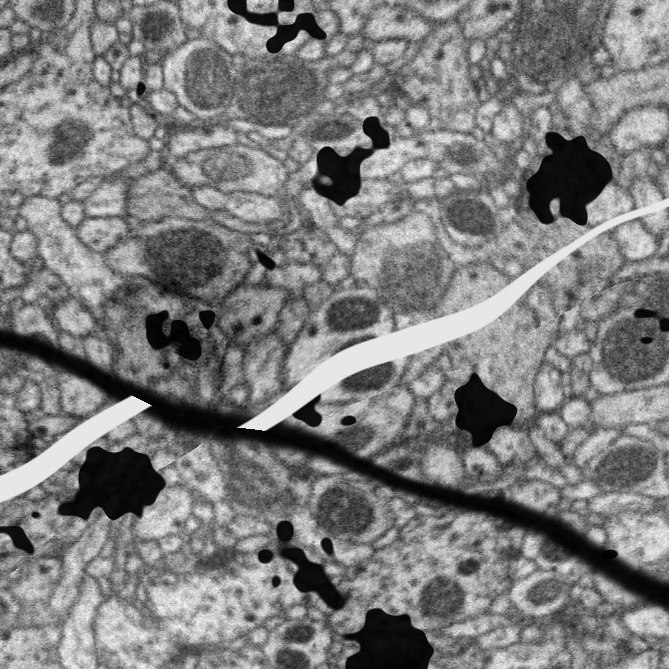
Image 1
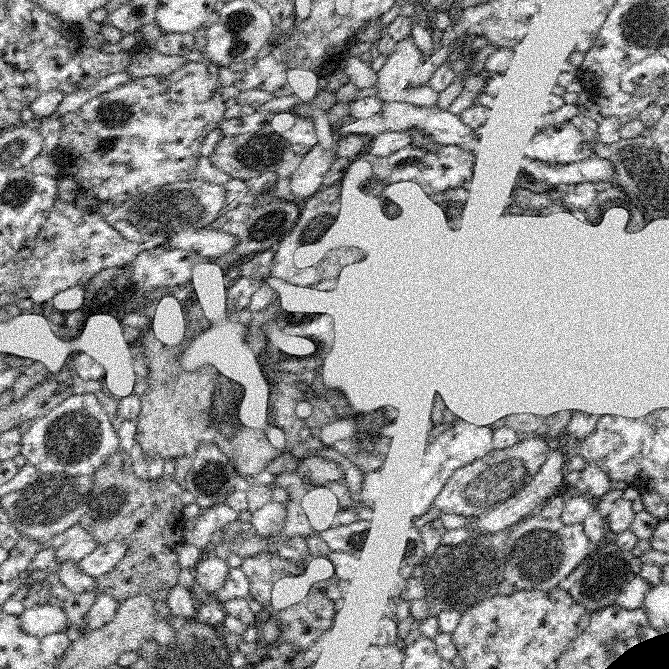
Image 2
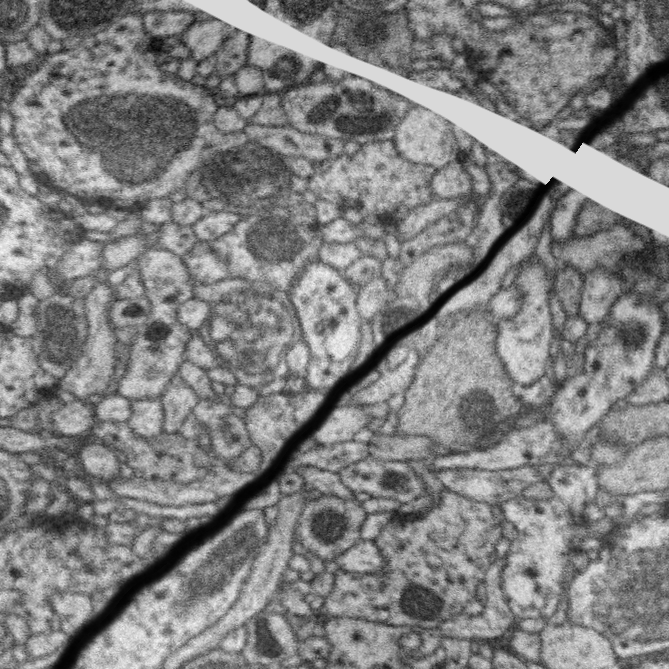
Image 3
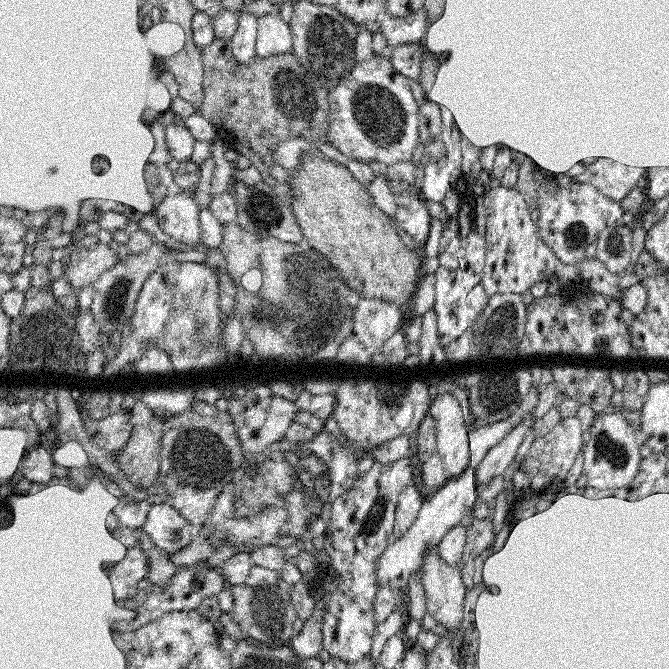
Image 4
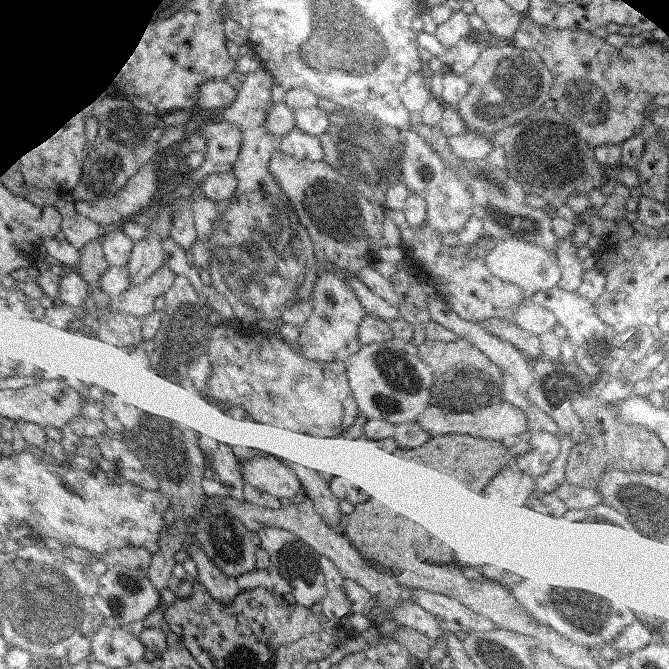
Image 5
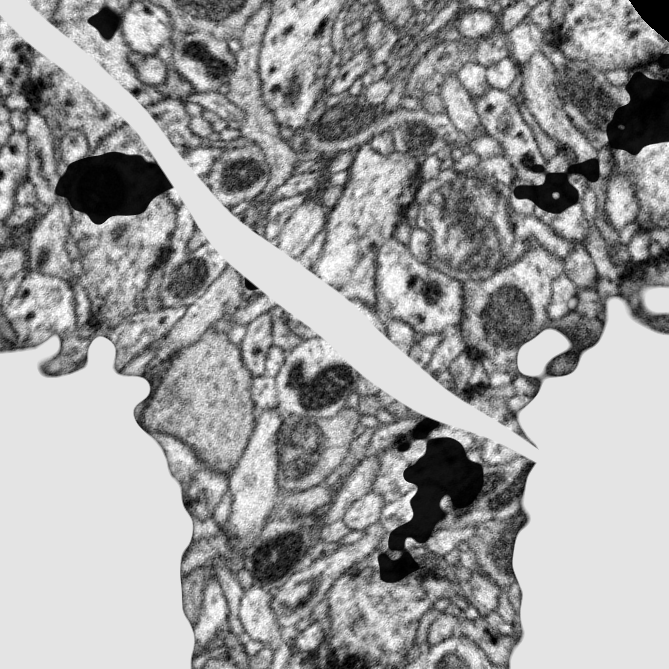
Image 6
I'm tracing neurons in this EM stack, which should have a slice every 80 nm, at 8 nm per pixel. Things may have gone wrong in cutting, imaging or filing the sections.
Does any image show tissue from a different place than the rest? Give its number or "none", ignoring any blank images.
none

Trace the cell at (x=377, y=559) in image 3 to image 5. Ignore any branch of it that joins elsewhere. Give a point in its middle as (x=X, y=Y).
(x=223, y=589)

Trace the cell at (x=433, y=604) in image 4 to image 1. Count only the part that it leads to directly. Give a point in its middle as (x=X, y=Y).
(x=161, y=512)

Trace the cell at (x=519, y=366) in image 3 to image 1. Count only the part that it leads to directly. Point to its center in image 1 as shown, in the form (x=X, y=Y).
(x=548, y=390)

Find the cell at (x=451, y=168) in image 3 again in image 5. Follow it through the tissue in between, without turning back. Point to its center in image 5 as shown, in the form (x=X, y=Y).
(x=538, y=322)

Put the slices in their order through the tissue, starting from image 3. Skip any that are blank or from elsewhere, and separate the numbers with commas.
3, 6, 5, 1, 2, 4

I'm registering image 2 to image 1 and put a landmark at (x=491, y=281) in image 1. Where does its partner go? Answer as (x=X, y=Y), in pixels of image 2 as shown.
(x=180, y=434)

